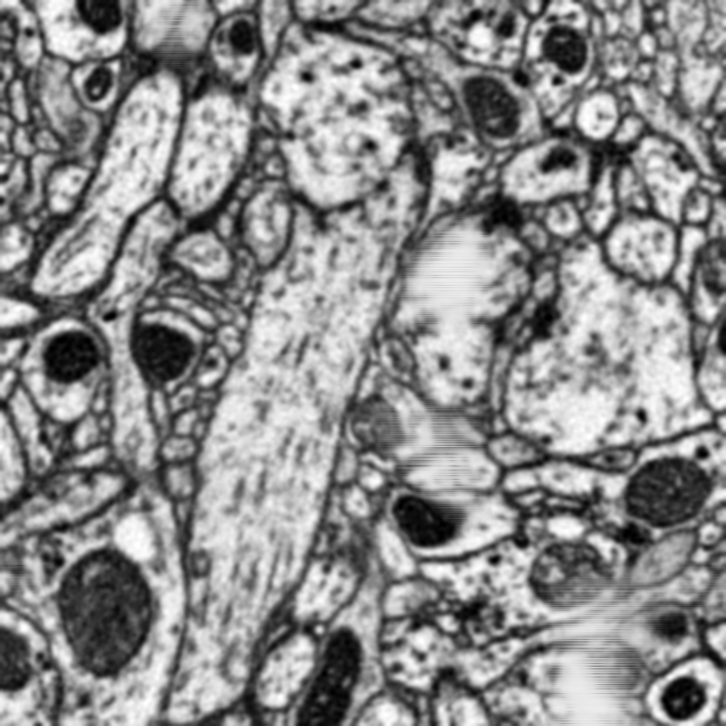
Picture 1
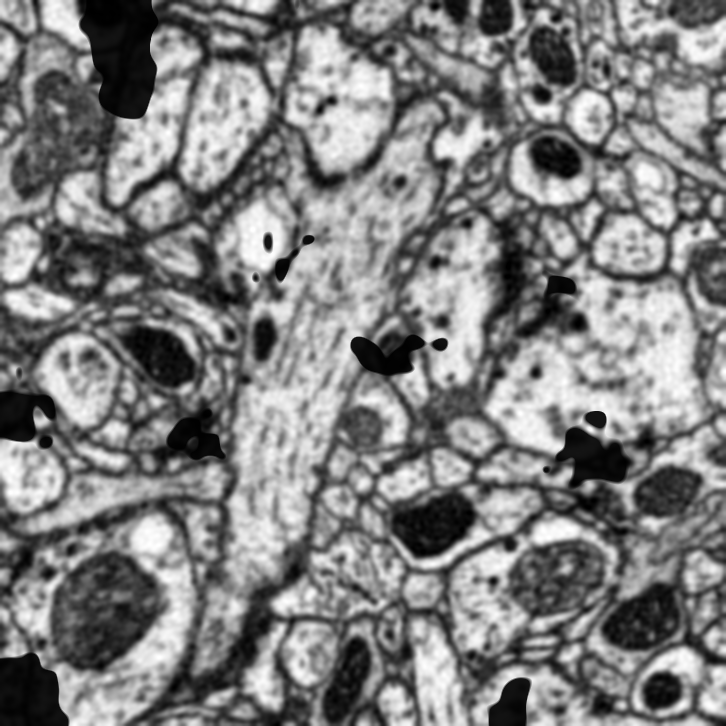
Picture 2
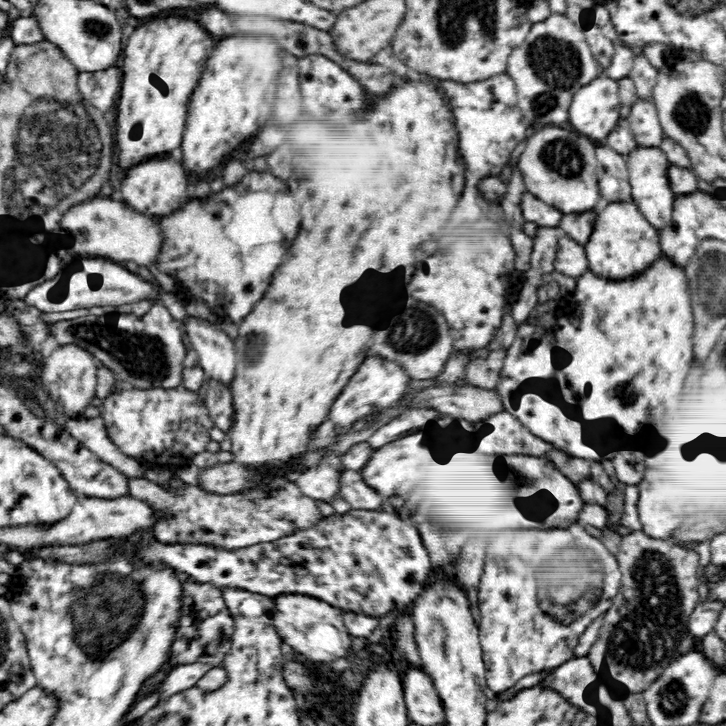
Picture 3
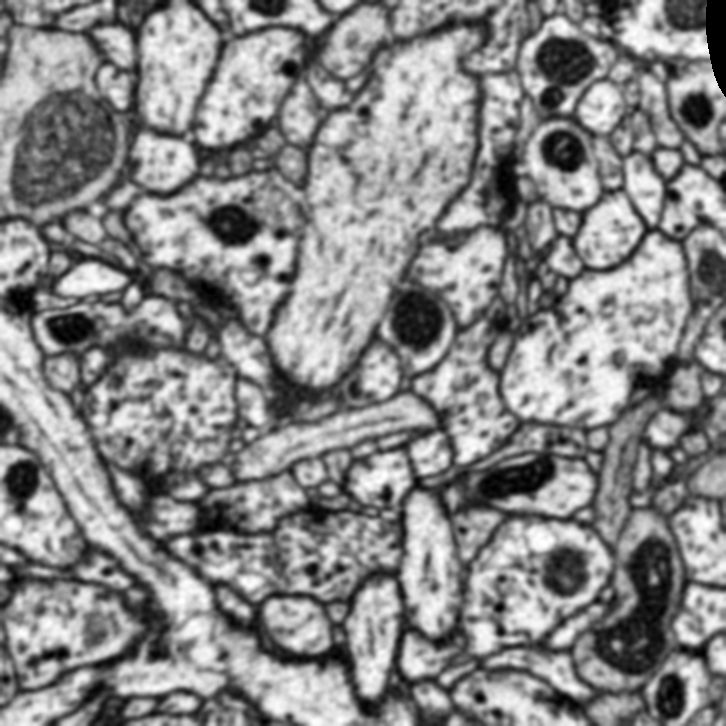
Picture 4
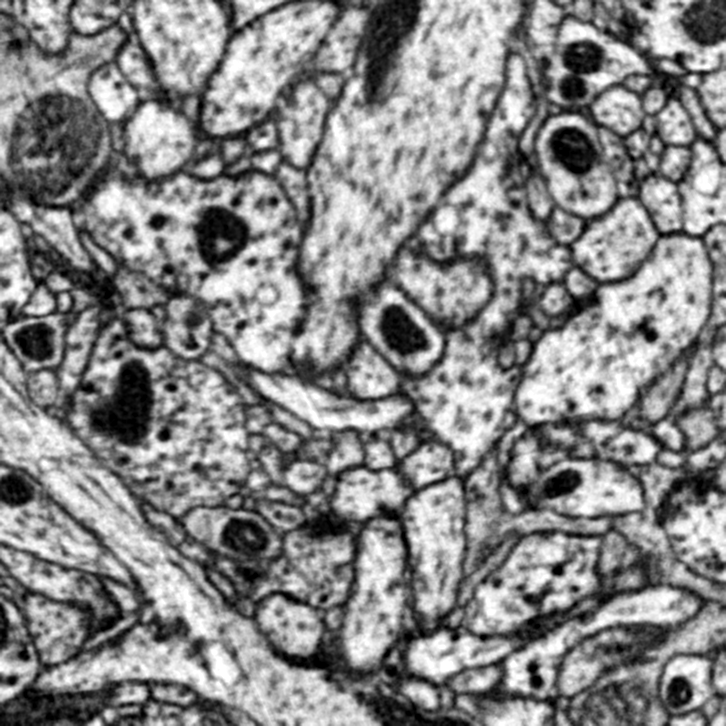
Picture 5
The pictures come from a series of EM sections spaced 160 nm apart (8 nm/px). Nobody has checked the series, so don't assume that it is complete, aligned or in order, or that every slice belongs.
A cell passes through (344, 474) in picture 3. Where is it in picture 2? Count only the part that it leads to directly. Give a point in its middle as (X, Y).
(373, 523)

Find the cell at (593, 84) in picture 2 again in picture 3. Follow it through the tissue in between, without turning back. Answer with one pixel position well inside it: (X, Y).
(603, 50)

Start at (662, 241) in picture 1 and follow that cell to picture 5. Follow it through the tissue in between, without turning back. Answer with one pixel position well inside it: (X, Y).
(616, 243)

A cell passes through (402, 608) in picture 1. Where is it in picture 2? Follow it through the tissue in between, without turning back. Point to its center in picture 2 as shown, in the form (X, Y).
(419, 594)

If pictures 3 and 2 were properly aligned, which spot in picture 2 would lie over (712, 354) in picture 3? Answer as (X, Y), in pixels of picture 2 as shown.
(719, 343)

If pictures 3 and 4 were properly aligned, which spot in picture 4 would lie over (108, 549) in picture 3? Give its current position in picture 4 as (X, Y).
(98, 551)

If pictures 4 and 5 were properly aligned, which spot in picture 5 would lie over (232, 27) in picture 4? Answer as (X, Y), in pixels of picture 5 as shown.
(239, 19)

